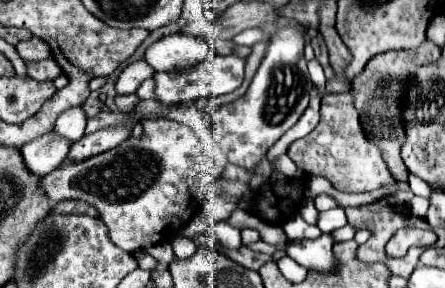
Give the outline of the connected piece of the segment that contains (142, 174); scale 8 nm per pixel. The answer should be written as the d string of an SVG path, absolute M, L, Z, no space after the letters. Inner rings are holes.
M169 119L141 123L145 131L139 139L129 137L119 147L85 161L67 159L39 181L39 189L51 203L77 199L93 205L109 227L111 241L127 253L169 243L181 235L181 229L205 201L209 183L221 177L227 163L217 141L215 145L201 143L187 125Z

